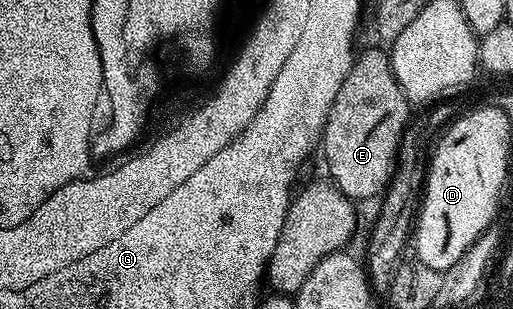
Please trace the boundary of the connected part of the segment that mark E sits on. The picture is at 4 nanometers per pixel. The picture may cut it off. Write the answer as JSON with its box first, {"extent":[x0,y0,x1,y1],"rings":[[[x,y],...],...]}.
{"extent":[322,49,410,203],"rings":[[[368,49],[361,57],[359,54],[330,107],[322,134],[327,176],[353,203],[379,198],[388,188],[396,168],[400,140],[410,121],[408,109],[410,102],[394,75],[391,56],[380,49]]]}

